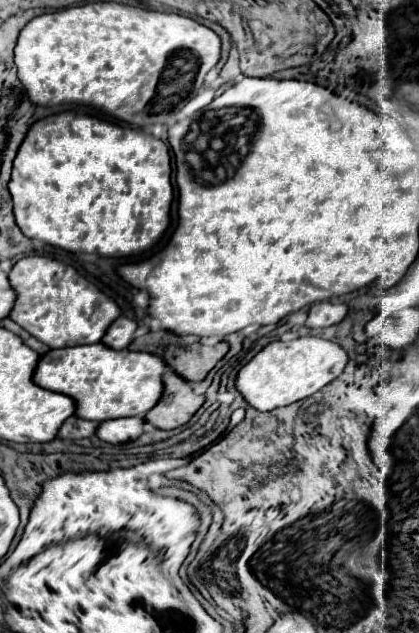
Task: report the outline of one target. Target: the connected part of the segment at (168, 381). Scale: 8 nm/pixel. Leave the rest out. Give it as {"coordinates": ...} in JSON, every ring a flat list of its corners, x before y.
{"coordinates":[[171,369,163,373,163,387,161,399,153,409,147,411,145,421,157,429,177,429,185,425,203,405,203,395,197,395,189,383]]}

